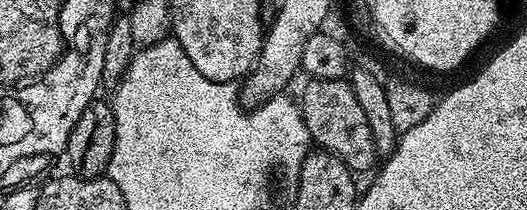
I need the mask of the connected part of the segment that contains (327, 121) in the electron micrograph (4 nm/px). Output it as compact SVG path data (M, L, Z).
M309 79L307 83L304 93L300 98L298 97L298 105L311 139L316 144L320 143L317 145L323 151L332 152L338 158L342 158L342 162L353 174L368 171L371 173L378 164L374 134L370 130L366 110L362 110L362 105L359 104L351 83L347 79Z

